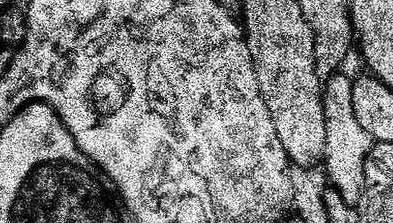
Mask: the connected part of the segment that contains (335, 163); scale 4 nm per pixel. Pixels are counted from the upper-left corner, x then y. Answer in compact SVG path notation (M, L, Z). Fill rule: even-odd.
M339 72L329 79L324 88L326 99L326 123L328 124L328 144L324 169L329 185L338 189L338 194L348 205L357 207L366 192L366 165L376 145L372 136L364 132L360 120L356 120L356 111L352 105L354 78Z

